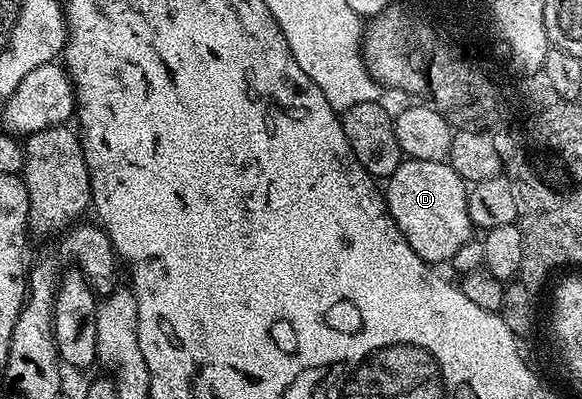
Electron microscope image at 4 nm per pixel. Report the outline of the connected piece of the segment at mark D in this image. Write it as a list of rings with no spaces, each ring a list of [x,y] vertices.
[[[405,159],[394,170],[392,176],[387,177],[386,199],[388,202],[388,214],[394,218],[398,230],[410,242],[414,254],[433,266],[451,261],[452,256],[461,246],[466,246],[468,240],[473,239],[474,225],[470,222],[468,213],[468,188],[466,182],[452,168],[451,164],[439,160],[438,162],[422,162],[421,160]]]

